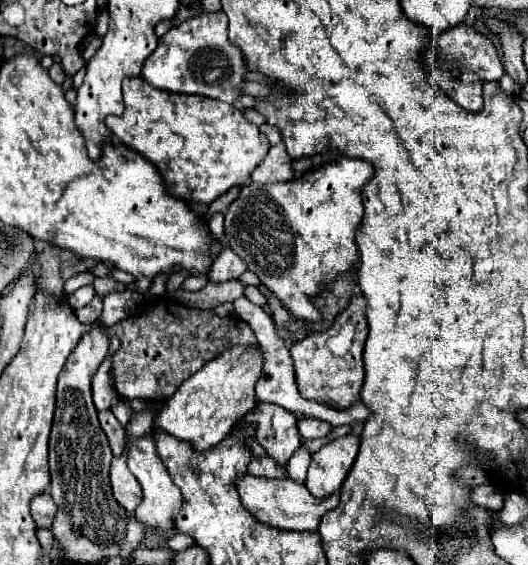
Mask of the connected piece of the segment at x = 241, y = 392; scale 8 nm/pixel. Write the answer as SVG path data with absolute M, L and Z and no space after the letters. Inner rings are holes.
M234 345L226 349L178 387L178 391L164 403L154 421L154 429L164 429L174 437L192 443L196 449L214 447L232 431L246 411L256 405L254 387L260 379L262 365L264 353L258 345Z

